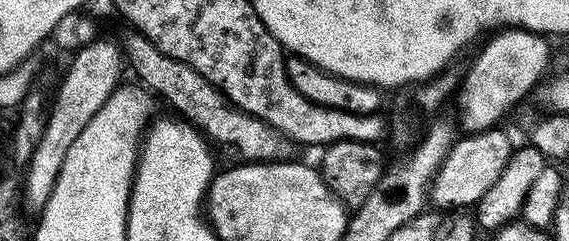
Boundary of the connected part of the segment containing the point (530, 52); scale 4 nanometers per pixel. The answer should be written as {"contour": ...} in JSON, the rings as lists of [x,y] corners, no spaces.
{"contour":[[[506,28],[494,31],[484,41],[486,44],[482,46],[481,53],[472,57],[469,72],[456,97],[461,107],[460,127],[465,127],[466,133],[498,127],[502,123],[501,119],[533,87],[534,91],[542,83],[546,75],[544,72],[549,66],[549,44],[545,40],[548,39],[540,32],[529,32],[526,28]]]}

